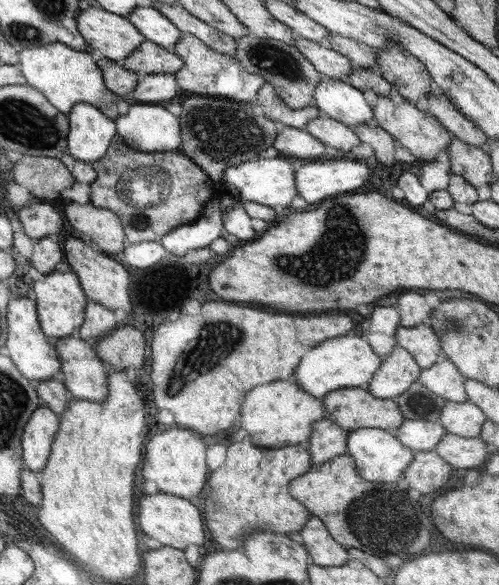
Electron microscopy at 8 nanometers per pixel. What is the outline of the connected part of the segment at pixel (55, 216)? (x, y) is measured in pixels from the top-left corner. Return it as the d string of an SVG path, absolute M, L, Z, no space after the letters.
M31 199L19 211L19 221L23 224L26 237L34 240L56 237L63 229L61 213L39 199Z

